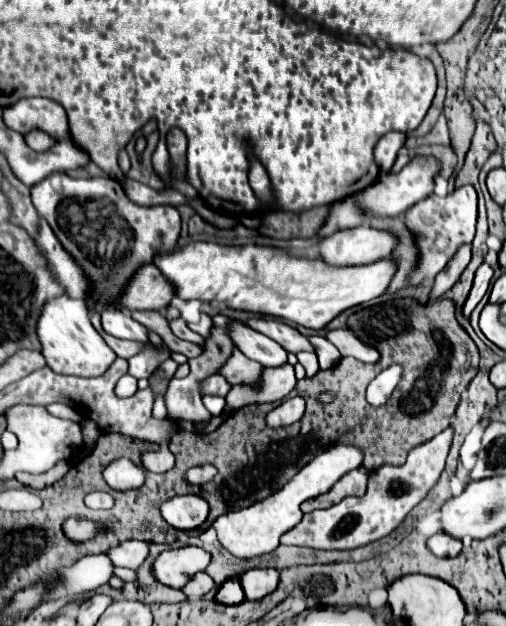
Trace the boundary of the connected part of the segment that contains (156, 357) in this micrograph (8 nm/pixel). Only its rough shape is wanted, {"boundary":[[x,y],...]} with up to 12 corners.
{"boundary":[[169,348],[147,350],[129,358],[129,374],[149,378],[169,358]]}

